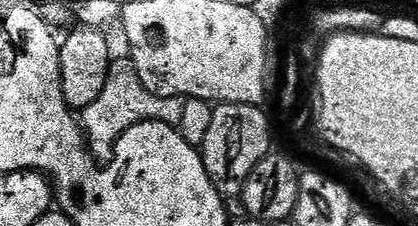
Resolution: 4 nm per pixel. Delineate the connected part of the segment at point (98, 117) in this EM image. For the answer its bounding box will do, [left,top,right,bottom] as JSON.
[80,57,184,151]

